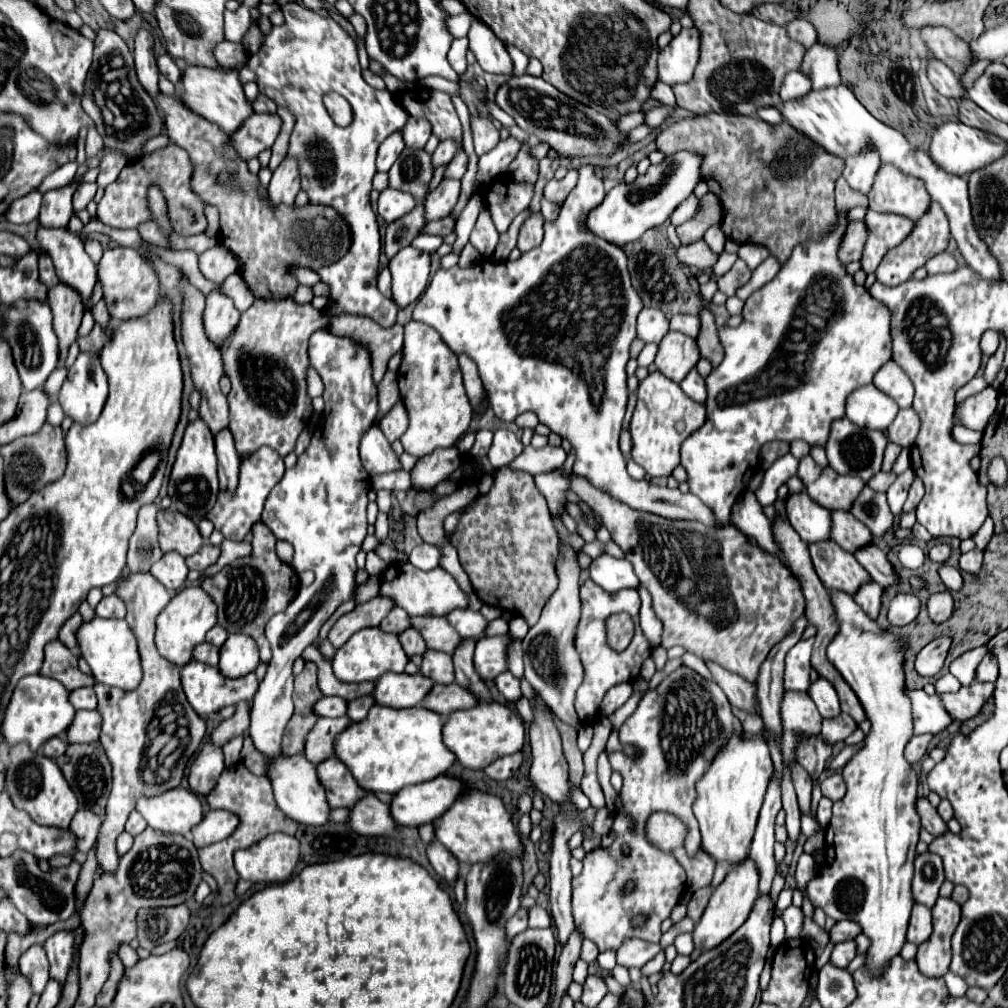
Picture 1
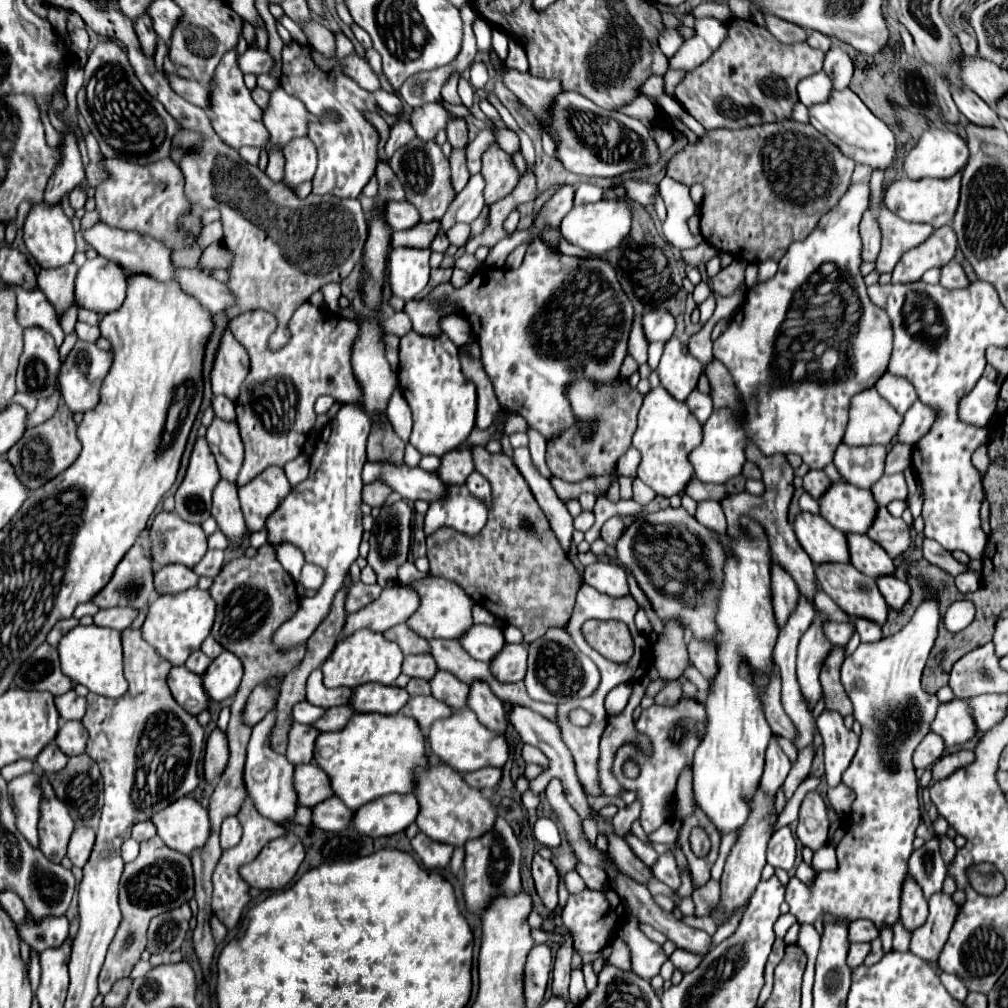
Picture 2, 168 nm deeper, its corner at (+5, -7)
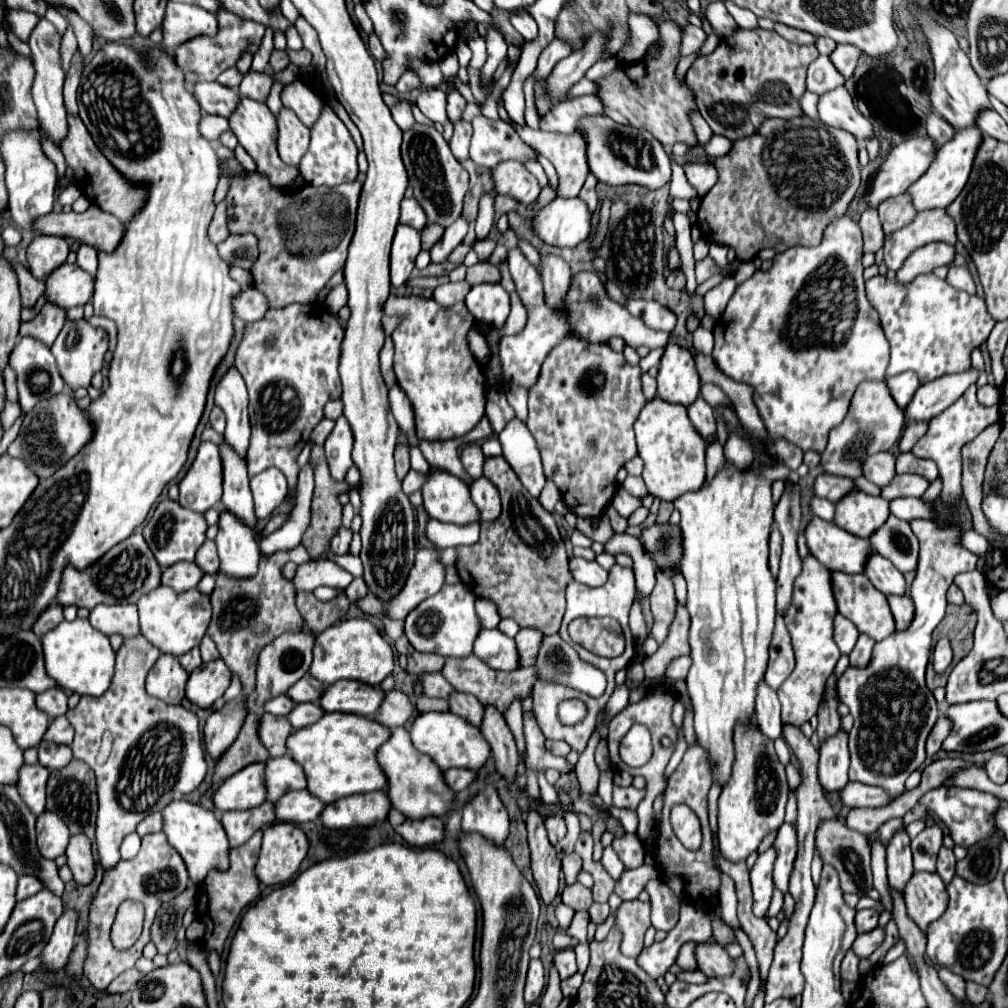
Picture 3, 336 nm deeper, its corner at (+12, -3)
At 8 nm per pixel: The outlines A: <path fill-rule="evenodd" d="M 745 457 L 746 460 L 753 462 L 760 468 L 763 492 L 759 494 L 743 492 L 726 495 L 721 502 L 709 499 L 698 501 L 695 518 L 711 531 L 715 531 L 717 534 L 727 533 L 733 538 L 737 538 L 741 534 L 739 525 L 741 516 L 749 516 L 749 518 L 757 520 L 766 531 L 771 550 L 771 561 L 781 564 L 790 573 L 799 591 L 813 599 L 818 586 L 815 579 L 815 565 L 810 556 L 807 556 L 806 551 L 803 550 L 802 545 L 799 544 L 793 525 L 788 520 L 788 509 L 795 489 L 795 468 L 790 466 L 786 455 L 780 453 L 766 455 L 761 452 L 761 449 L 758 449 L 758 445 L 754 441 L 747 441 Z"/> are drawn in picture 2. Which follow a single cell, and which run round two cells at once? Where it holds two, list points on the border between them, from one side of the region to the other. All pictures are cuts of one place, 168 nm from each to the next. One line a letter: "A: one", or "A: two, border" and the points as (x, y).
A: two, border (721, 502), (725, 517), (727, 532)

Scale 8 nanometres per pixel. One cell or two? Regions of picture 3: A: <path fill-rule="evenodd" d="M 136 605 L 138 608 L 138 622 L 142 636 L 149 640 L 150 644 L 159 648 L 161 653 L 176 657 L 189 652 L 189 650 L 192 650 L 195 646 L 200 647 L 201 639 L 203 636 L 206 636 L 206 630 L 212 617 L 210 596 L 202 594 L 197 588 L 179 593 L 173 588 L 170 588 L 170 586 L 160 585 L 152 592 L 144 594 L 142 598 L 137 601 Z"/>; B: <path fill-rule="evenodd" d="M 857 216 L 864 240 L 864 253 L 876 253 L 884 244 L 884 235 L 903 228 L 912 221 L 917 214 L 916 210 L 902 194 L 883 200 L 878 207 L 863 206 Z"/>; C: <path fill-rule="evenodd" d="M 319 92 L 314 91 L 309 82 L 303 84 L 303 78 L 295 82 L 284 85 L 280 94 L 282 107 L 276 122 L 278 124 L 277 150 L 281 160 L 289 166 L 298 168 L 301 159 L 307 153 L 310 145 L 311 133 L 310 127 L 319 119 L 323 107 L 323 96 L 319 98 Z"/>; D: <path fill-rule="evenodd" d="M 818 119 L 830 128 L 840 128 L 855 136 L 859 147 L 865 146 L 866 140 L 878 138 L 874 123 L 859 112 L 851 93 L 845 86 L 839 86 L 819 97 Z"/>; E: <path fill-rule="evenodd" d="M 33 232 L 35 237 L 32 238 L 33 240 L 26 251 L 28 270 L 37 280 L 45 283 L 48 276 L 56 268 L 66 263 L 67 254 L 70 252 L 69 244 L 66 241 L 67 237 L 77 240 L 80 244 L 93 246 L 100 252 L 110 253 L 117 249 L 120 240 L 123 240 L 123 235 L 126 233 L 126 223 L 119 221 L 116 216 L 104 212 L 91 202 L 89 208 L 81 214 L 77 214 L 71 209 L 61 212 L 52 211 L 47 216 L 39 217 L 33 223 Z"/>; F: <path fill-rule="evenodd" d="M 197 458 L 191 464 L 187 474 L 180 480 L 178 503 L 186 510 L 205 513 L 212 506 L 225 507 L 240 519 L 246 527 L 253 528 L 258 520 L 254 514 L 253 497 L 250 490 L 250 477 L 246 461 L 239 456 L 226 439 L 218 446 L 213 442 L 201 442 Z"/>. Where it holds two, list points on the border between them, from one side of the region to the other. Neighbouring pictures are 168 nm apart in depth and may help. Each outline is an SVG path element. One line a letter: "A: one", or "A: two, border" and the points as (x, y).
A: one
B: two, border (878, 207), (877, 214), (884, 234)
C: two, border (282, 107), (287, 107), (301, 122), (309, 127)
D: one
E: two, border (35, 236), (38, 234), (48, 234), (66, 237)
F: two, border (218, 446), (222, 468), (219, 505)

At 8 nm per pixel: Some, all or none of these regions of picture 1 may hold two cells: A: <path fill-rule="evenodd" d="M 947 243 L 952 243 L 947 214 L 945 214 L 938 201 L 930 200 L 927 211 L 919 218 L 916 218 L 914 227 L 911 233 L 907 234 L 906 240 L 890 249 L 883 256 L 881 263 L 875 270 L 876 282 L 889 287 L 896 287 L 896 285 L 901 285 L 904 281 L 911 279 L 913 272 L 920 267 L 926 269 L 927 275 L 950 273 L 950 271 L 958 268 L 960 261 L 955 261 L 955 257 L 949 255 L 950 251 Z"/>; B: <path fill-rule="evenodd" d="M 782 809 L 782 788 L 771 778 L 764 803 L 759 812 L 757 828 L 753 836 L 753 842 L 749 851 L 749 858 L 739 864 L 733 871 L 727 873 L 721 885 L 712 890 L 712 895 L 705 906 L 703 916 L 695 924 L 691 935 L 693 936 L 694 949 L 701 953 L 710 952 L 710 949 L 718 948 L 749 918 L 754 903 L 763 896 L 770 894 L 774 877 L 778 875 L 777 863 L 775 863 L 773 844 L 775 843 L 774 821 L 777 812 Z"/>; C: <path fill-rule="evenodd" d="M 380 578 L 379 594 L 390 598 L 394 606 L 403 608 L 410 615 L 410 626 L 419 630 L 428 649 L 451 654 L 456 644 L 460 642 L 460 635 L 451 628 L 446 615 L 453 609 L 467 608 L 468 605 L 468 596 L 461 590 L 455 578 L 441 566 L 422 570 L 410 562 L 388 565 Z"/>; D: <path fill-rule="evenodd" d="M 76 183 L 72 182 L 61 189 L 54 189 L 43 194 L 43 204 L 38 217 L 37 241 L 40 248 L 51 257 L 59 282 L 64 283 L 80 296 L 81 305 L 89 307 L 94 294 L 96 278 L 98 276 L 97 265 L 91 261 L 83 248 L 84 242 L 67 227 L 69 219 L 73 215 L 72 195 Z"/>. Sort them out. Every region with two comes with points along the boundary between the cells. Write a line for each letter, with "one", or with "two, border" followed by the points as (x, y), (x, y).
A: two, border (948, 250), (942, 250), (931, 256), (924, 263), (924, 266)
B: two, border (749, 858), (758, 875), (757, 896), (759, 898)
C: two, border (445, 616), (418, 615), (410, 617)
D: two, border (39, 226), (53, 227), (66, 228)

